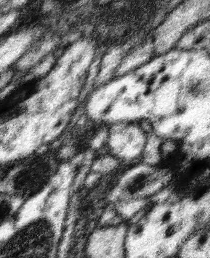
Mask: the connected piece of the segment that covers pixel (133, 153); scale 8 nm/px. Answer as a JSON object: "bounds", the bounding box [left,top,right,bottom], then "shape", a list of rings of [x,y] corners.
{"bounds":[106,122,147,165],"shape":[[[117,122],[108,126],[109,136],[106,145],[109,154],[129,165],[137,159],[145,147],[147,135],[139,123]]]}

